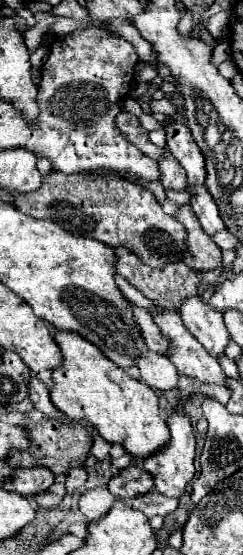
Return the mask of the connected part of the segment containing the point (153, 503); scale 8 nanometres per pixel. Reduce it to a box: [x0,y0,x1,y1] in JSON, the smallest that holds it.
[130,491,178,519]

